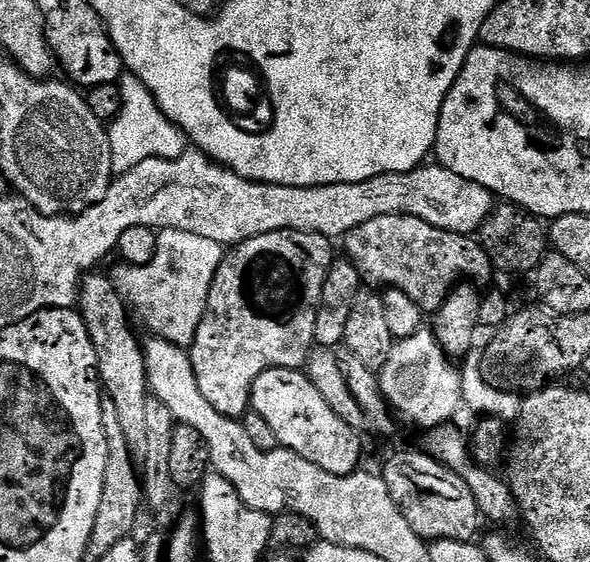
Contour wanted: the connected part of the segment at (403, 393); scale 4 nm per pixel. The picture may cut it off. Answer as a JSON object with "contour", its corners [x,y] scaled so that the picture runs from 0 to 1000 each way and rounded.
{"contour":[[[736,589],[702,591],[693,601],[669,605],[664,610],[659,637],[639,662],[642,698],[649,703],[651,714],[666,728],[668,738],[703,762],[729,765],[766,753],[785,719],[785,671],[780,657],[769,655],[764,648],[769,648],[766,635],[759,633],[758,625],[744,612]]]}

